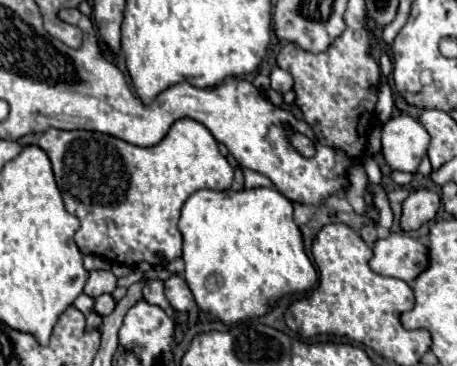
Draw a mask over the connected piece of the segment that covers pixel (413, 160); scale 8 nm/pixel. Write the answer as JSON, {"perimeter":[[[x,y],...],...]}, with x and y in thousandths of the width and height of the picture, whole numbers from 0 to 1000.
{"perimeter":[[[897,314],[858,320],[836,347],[836,418],[867,467],[910,473],[941,391],[937,358]]]}

